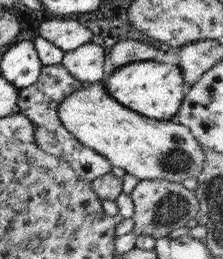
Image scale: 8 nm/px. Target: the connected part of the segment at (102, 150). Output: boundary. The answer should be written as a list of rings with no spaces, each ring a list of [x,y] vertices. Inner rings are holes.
[[[101,82],[87,84],[82,89],[68,94],[58,104],[57,116],[64,129],[70,132],[82,145],[103,155],[111,166],[120,167],[120,169],[124,169],[126,174],[133,175],[139,180],[181,182],[184,179],[195,178],[203,168],[205,149],[186,127],[177,124],[174,120],[158,121],[133,112],[112,99]]]

